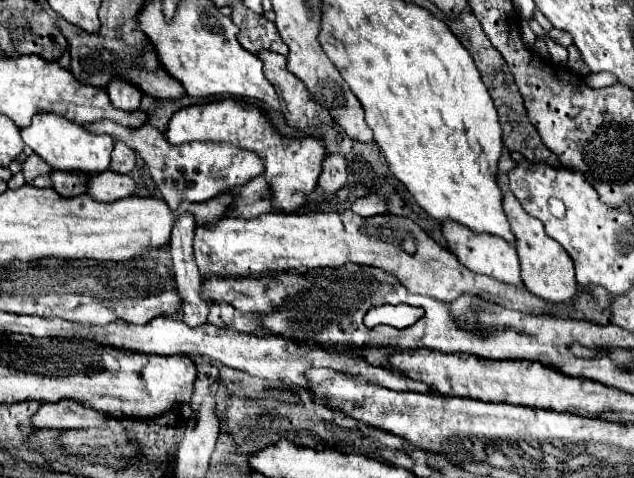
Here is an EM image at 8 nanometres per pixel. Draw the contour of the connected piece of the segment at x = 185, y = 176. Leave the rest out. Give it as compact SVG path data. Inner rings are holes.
M99 120L85 126L91 134L109 134L115 140L125 142L129 148L139 152L139 156L145 160L145 164L151 168L151 176L157 184L157 188L163 194L163 200L167 206L177 212L181 202L207 202L215 198L225 186L239 186L241 182L249 182L249 178L255 178L263 174L261 160L247 150L241 150L237 146L229 144L209 144L209 142L193 142L185 146L169 146L165 134L161 134L155 126L143 124L139 128L121 126L111 120Z

